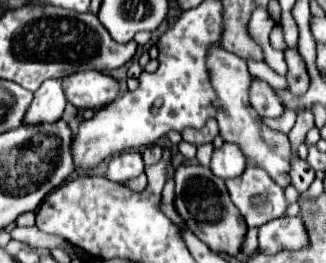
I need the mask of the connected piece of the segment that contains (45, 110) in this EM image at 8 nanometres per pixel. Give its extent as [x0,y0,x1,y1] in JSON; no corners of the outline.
[23,78,67,124]

